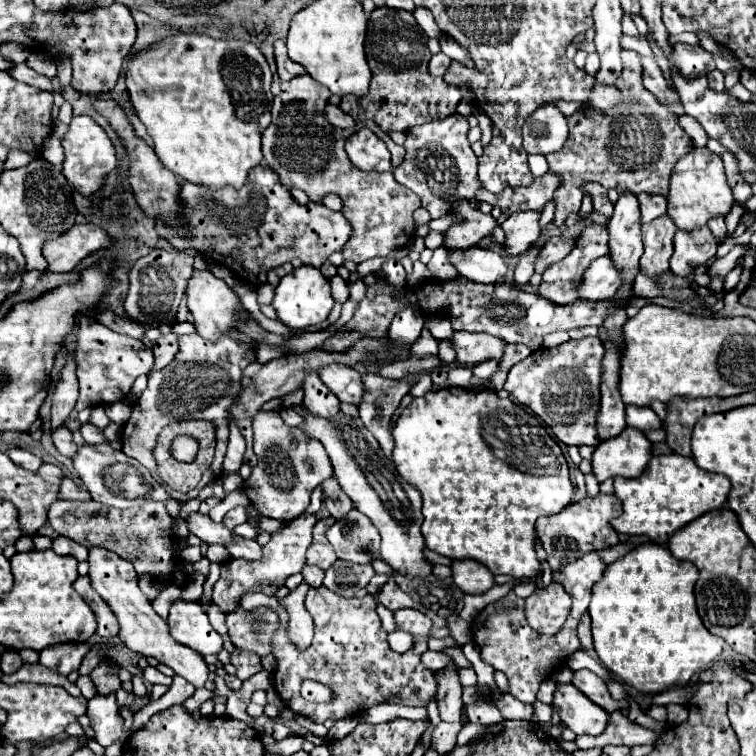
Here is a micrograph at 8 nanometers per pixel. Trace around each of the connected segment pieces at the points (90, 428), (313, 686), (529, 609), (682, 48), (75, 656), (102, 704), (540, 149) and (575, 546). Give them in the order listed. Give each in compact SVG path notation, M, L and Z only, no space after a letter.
M84 423L80 427L80 431L82 431L82 437L84 437L86 443L104 443L106 441L104 433L98 427L94 427L92 423Z
M306 681L302 683L302 689L300 689L302 697L306 701L312 701L312 703L326 703L332 699L332 693L328 691L326 685L318 683L318 681Z
M550 583L548 587L536 589L526 599L524 611L534 631L544 633L544 635L554 635L564 625L570 613L570 605L572 605L572 599L564 591L564 587Z
M676 43L674 53L670 55L670 61L674 61L680 67L682 75L688 77L688 79L692 79L700 73L710 73L710 71L716 69L712 53L704 51L700 45Z
M66 643L58 647L50 647L40 653L40 665L58 671L60 675L70 675L72 671L78 671L82 657L88 653L86 643Z
M111 693L108 697L92 697L88 701L88 711L86 715L90 717L90 727L94 729L94 739L108 747L114 741L124 743L130 733L124 733L123 719L119 715L115 693Z
M550 103L538 107L524 123L524 149L548 155L562 149L568 139L566 117Z
M598 495L594 499L586 497L576 505L568 505L556 515L542 517L536 523L536 533L540 541L544 543L544 551L548 557L548 563L552 569L558 569L560 565L566 565L570 561L576 561L578 557L594 551L594 549L606 549L618 543L618 533L612 529L610 519L618 517L622 511L622 505L616 495Z

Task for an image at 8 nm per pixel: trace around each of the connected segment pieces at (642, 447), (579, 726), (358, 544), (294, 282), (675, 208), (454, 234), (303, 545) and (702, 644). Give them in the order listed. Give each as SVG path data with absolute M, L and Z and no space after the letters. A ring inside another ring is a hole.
M626 427L622 435L600 443L592 455L592 473L598 483L614 477L636 479L642 475L652 453L652 443L642 431Z
M558 683L552 707L558 711L562 723L576 735L600 735L608 725L608 713L586 699L572 683Z
M350 509L328 529L328 541L334 545L338 559L350 563L370 563L378 559L378 529L358 509Z
M302 265L280 279L280 285L276 287L276 297L274 297L272 305L276 307L278 319L284 325L288 325L292 329L306 329L310 325L324 321L330 315L334 299L330 295L330 283L320 273L320 269L316 269L312 265Z
M704 149L704 157L706 157L706 167L696 167L694 165L694 155L688 153L684 155L676 167L674 167L674 175L670 177L670 187L668 187L668 215L672 217L672 221L676 223L678 229L682 231L692 231L694 227L702 227L706 225L714 215L728 215L734 197L732 191L726 183L726 175L724 175L724 165L718 159L718 155L712 155L708 149Z
M468 201L454 203L454 211L452 213L464 215L466 221L444 233L448 249L474 247L482 237L486 237L497 226L497 221L491 214L484 215L482 211L470 207Z
M302 515L296 517L294 521L286 523L280 533L274 533L270 541L262 547L262 559L258 561L248 561L248 559L226 559L220 565L220 579L214 583L214 593L212 601L220 607L224 615L236 611L240 605L240 597L248 591L264 591L266 595L276 595L276 589L286 583L286 579L294 573L300 573L304 563L306 563L306 549L312 543L312 527L316 525L314 515ZM276 585L276 587L270 587Z
M644 543L632 549L622 559L606 567L602 579L592 587L590 617L594 651L602 665L624 685L630 685L644 693L660 693L672 687L686 687L692 677L706 671L716 657L722 653L724 641L714 637L704 625L696 611L694 583L698 581L698 569L694 563L674 559L670 551L656 543Z

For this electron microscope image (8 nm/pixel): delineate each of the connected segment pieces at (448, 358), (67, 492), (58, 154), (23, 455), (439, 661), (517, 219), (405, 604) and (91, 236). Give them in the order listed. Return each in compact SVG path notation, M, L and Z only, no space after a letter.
M444 339L444 341L438 341L438 345L440 345L438 357L442 359L442 367L452 365L452 363L454 363L454 349L452 349L452 343L448 343L448 341Z
M62 479L58 499L68 499L68 501L90 501L90 493L82 487L78 487L72 479Z
M50 135L50 137L48 137L48 141L44 143L44 149L42 149L42 157L44 157L46 161L50 161L54 167L60 167L60 165L64 163L62 145L60 145L60 141L58 141L54 135Z
M10 449L10 451L8 451L8 457L10 457L16 465L20 465L20 467L24 467L24 469L28 469L28 471L38 471L38 467L42 465L42 459L40 459L40 457L32 455L32 453L24 451L24 449Z
M426 651L426 653L422 655L422 663L424 663L426 667L430 667L432 671L442 671L442 669L454 665L454 659L452 659L450 655L442 653L442 651Z
M520 211L510 215L502 223L502 229L506 235L506 241L502 243L502 247L506 255L516 257L530 249L530 245L540 237L538 221L540 221L540 215L536 211Z
M390 579L384 587L382 587L382 595L384 595L384 591L388 593L386 597L378 597L378 601L386 607L386 609L390 609L390 611L396 611L396 609L416 609L416 603L406 595L406 593L402 593L400 591L400 587L394 583L394 579Z
M94 223L74 225L62 237L44 243L44 257L50 265L50 271L70 273L82 259L88 255L108 249L112 245L110 235Z

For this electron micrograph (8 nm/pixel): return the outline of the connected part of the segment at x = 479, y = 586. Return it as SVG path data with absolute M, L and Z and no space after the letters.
M474 559L452 561L452 579L454 583L470 595L486 593L494 585L494 575Z

